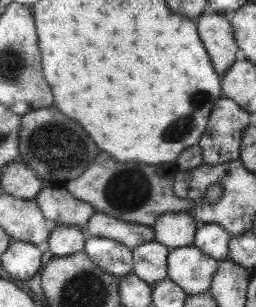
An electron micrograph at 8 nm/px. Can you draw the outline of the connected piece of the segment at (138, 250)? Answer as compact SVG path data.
M155 240L132 249L132 272L150 286L166 278L167 247Z

